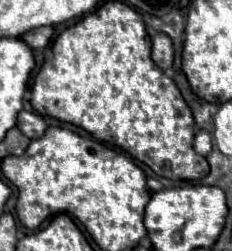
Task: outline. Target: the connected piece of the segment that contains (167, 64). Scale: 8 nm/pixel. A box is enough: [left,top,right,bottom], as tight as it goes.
[152,33,174,71]

